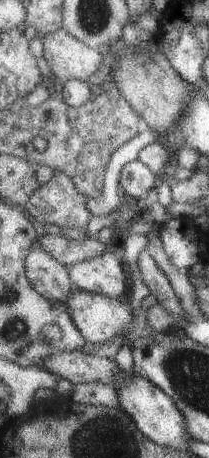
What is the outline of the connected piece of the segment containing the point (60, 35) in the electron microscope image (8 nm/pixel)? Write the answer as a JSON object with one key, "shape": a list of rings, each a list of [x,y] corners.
{"shape":[[[65,28],[46,35],[43,42],[44,57],[57,81],[87,81],[105,65],[105,53],[102,50],[89,47]]]}

